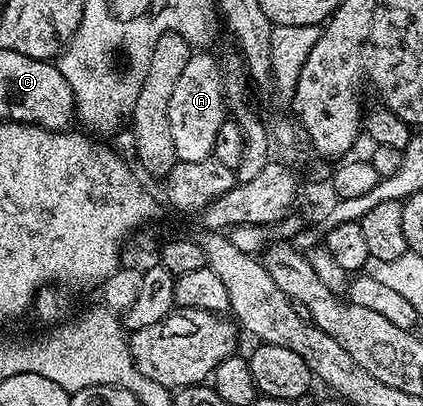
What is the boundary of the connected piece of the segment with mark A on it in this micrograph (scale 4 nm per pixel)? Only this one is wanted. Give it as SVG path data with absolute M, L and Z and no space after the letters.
M210 52L191 53L188 64L184 64L184 72L180 72L180 76L176 80L176 88L172 88L172 100L168 100L168 125L172 128L172 145L176 148L178 161L204 160L213 155L216 136L220 133L220 124L224 124L228 120L223 77L223 67L218 67L217 60L210 55Z

